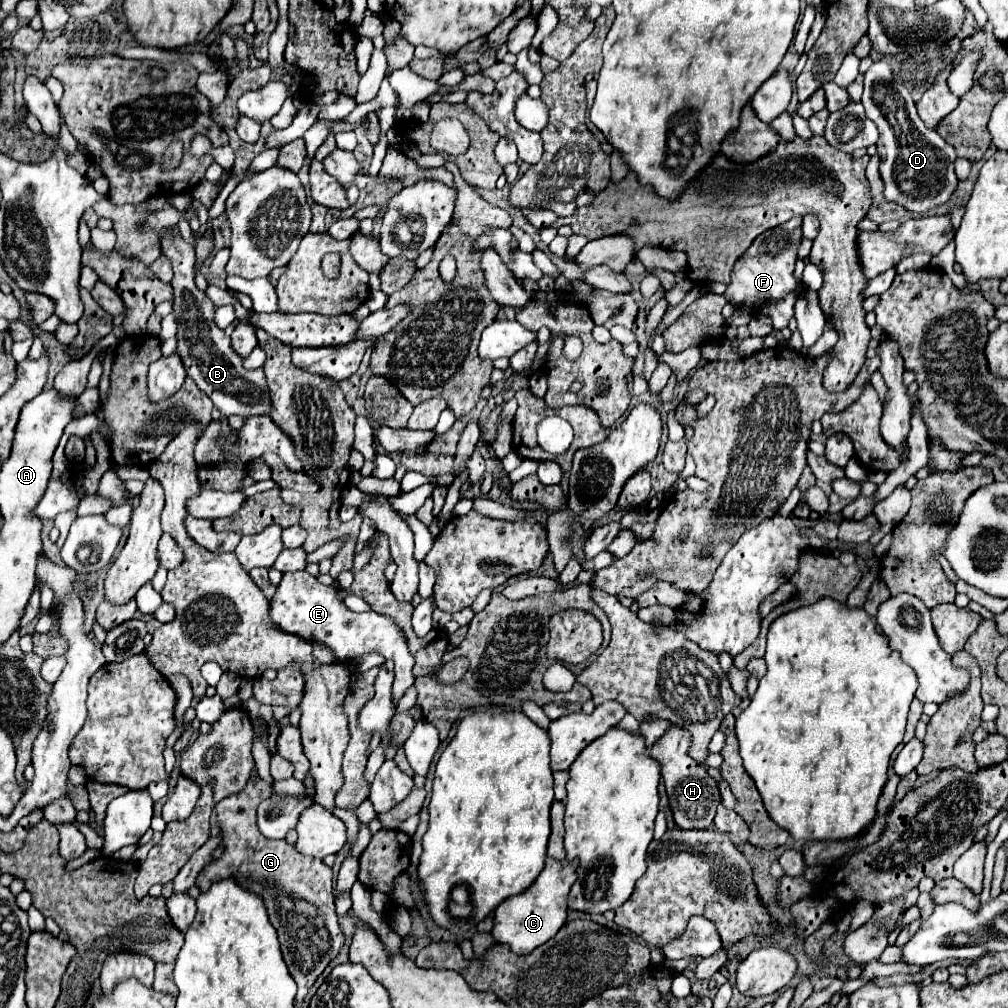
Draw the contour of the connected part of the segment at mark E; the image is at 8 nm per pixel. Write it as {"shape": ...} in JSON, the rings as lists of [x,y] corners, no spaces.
{"shape":[[[307,570],[283,574],[279,588],[271,600],[271,622],[289,634],[297,634],[309,642],[323,644],[335,652],[335,658],[341,662],[349,662],[357,656],[377,652],[385,660],[395,662],[395,688],[405,690],[413,684],[413,656],[407,648],[407,638],[387,614],[375,614],[375,610],[367,610],[363,614],[353,612],[339,598],[339,590],[335,586],[325,586],[315,580]]]}

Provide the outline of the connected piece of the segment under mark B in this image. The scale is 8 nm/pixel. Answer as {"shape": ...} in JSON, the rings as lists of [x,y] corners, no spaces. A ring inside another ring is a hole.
{"shape":[[[163,238],[163,254],[173,262],[173,314],[177,318],[177,354],[183,360],[187,376],[213,400],[215,408],[223,416],[237,414],[241,418],[263,416],[271,412],[271,396],[267,394],[267,380],[263,368],[245,370],[241,356],[231,350],[231,342],[225,332],[215,324],[217,306],[195,286],[195,248],[183,238]]]}

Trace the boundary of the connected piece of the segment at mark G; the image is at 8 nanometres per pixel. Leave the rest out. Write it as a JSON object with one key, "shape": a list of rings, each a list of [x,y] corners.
{"shape":[[[259,780],[257,784],[247,782],[243,792],[229,796],[215,806],[223,830],[225,852],[219,860],[213,860],[199,874],[197,886],[201,888],[201,892],[205,892],[211,882],[233,876],[245,890],[263,896],[271,924],[279,934],[285,964],[289,966],[289,972],[297,982],[295,1002],[301,1004],[327,964],[339,954],[345,938],[335,916],[331,868],[325,866],[325,862],[319,858],[299,854],[299,850],[295,850],[295,844],[289,844],[285,840],[267,840],[259,832],[255,810],[259,802],[271,796],[271,792],[273,788],[263,780]]]}

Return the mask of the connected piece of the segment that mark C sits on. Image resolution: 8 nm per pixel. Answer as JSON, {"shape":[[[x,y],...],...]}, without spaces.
{"shape":[[[547,858],[543,872],[523,894],[515,894],[509,900],[503,900],[495,910],[493,938],[501,944],[507,944],[515,954],[529,954],[537,946],[551,940],[567,920],[567,894],[571,884],[577,880],[579,860],[555,862]]]}

